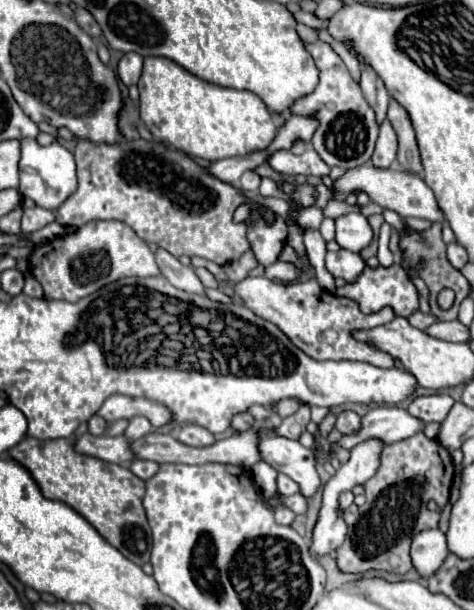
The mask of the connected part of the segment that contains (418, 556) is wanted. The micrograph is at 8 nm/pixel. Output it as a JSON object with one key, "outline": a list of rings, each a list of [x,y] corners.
{"outline":[[[434,528],[434,530],[422,530],[420,534],[416,534],[412,538],[410,558],[412,558],[412,566],[420,576],[430,578],[432,574],[436,574],[436,570],[440,570],[440,566],[448,558],[444,532]]]}

